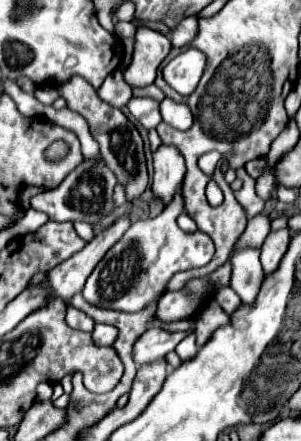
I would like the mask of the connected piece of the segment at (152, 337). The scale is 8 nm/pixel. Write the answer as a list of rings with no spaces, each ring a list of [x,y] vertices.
[[[191,321],[192,327],[186,332],[174,332],[170,333],[164,331],[164,329],[156,329],[156,327],[150,327],[146,329],[132,345],[132,357],[138,365],[144,365],[144,363],[152,363],[154,359],[162,359],[168,351],[174,351],[176,343],[193,333],[195,330],[195,321]]]

